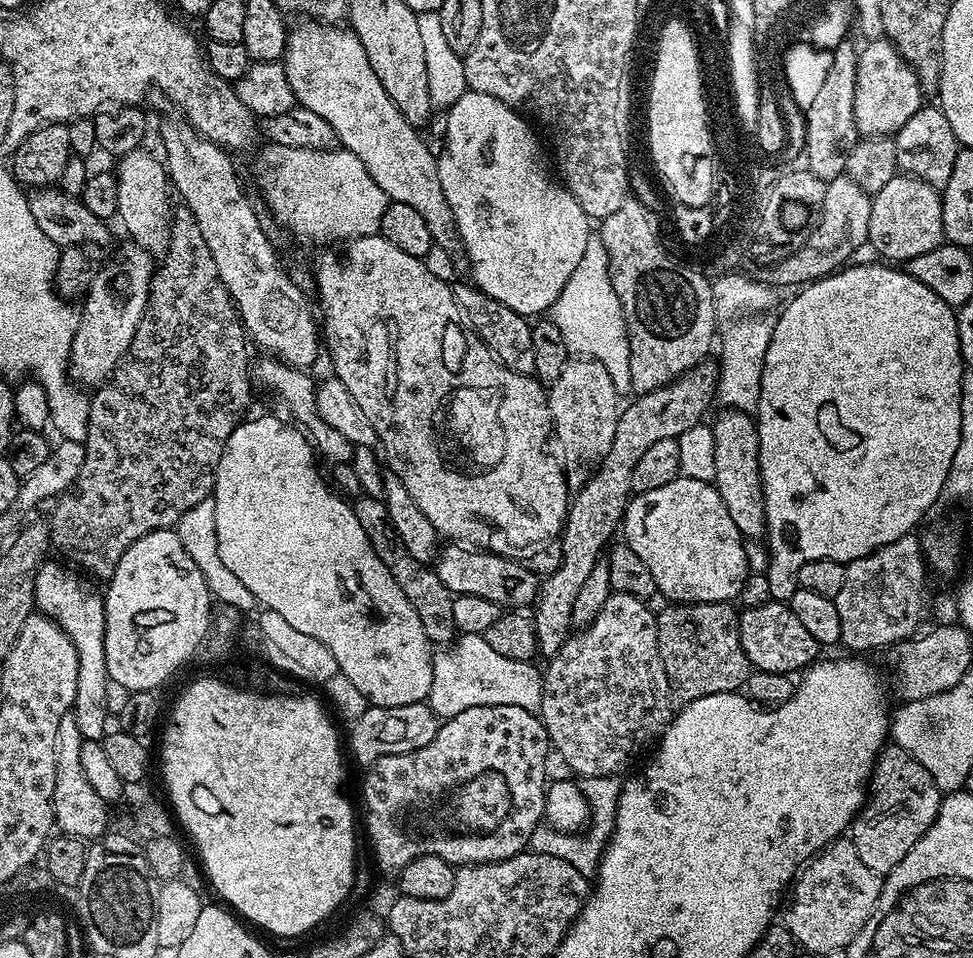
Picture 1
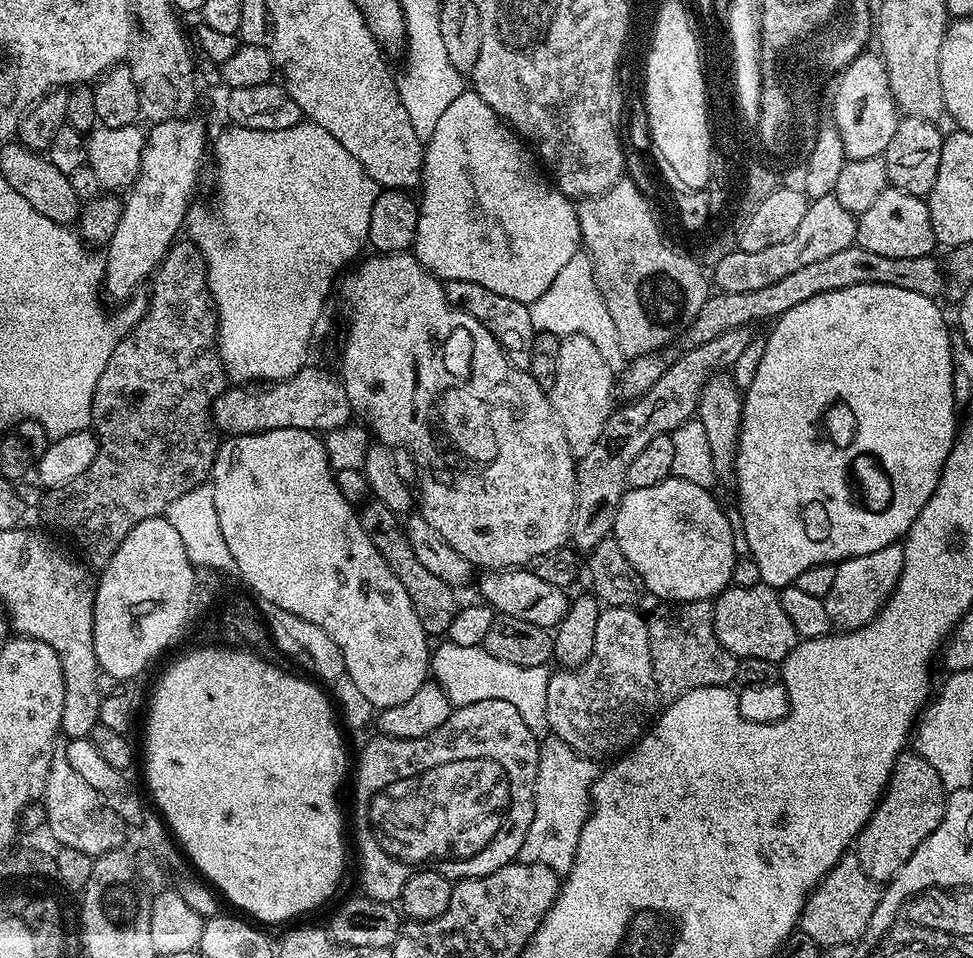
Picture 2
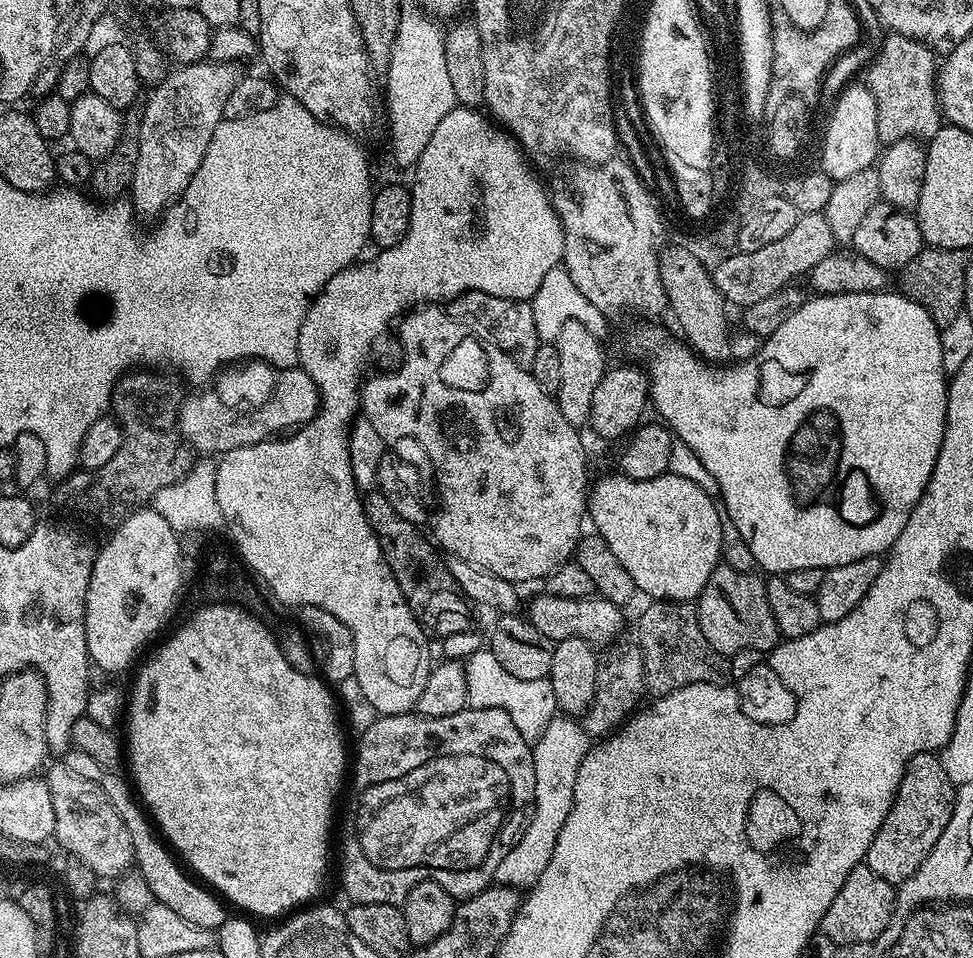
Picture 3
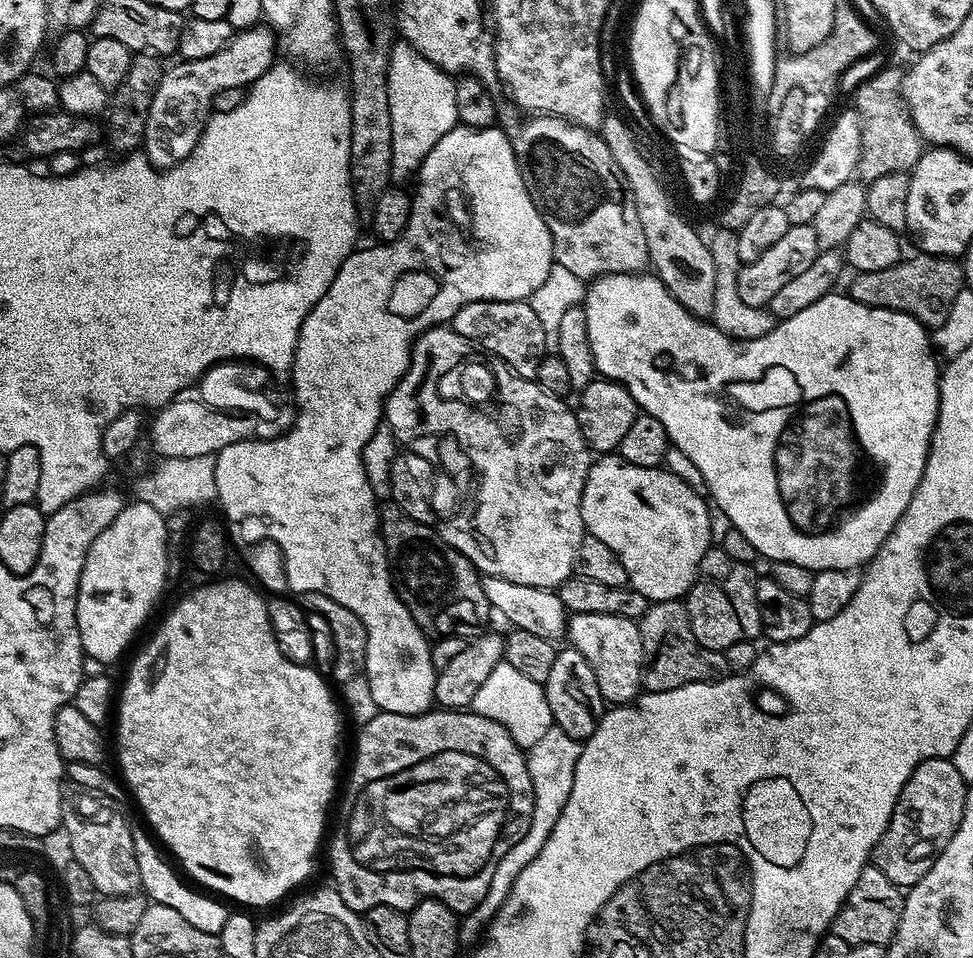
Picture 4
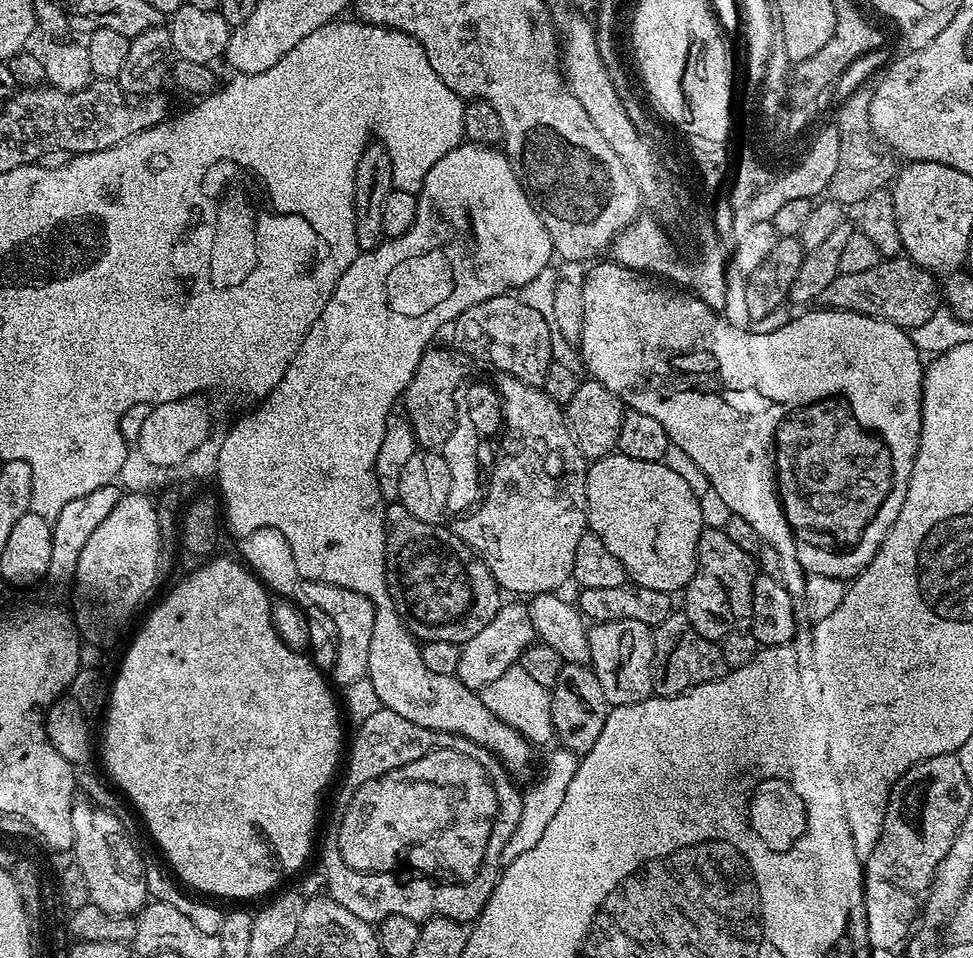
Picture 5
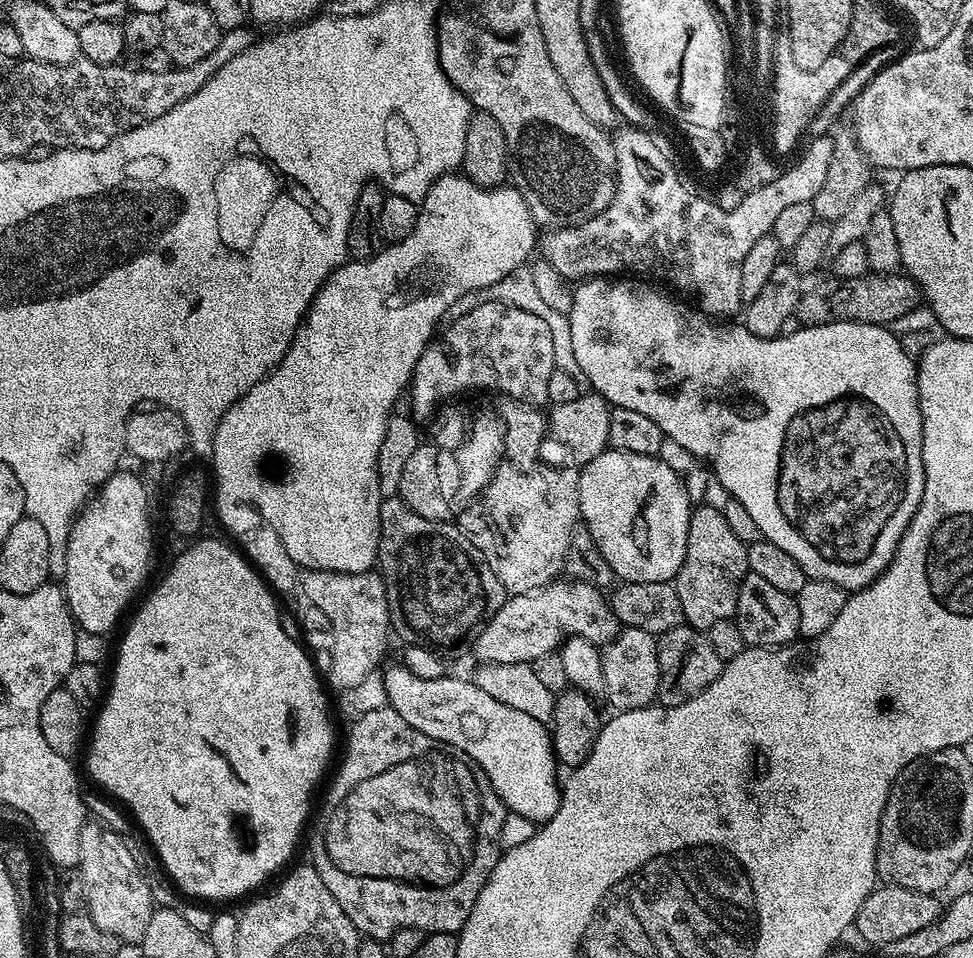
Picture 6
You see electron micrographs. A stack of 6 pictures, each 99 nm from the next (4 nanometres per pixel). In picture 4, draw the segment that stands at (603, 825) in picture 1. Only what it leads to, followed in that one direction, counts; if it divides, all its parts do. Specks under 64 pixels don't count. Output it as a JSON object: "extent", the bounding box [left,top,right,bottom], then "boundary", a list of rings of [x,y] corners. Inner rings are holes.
{"extent":[459,726,582,942],"boundary":[[[554,726],[542,734],[542,738],[527,751],[527,768],[531,788],[534,790],[534,811],[531,815],[530,826],[524,831],[522,838],[506,854],[500,856],[499,862],[495,864],[494,875],[490,878],[490,888],[486,890],[486,897],[482,898],[482,902],[474,910],[461,917],[459,938],[462,942],[468,942],[468,940],[478,942],[483,939],[488,925],[492,923],[502,903],[509,896],[522,870],[541,853],[546,838],[554,828],[554,823],[558,822],[562,808],[569,801],[570,790],[573,789],[574,784],[574,770],[577,768],[582,748],[581,741],[570,738],[564,730]]]}

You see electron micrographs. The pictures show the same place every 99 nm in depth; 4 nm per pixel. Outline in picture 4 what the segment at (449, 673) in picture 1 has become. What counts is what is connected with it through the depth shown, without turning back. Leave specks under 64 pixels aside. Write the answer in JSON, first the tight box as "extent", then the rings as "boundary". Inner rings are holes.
{"extent":[470,662,554,750],"boundary":[[[506,662],[490,670],[490,678],[478,686],[478,694],[474,694],[470,708],[480,716],[506,726],[510,738],[514,738],[519,748],[525,750],[532,748],[542,738],[542,734],[554,727],[544,686],[534,682],[534,678],[526,678],[526,674],[514,670],[514,666]]]}

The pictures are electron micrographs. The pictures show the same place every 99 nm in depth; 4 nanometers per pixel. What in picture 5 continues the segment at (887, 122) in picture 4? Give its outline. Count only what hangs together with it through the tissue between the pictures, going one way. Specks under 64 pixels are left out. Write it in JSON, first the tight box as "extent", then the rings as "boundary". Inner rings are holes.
{"extent":[830,86,898,206],"boundary":[[[861,86],[840,104],[842,105],[840,113],[834,120],[835,127],[840,130],[840,158],[838,170],[830,185],[830,196],[841,206],[863,204],[864,199],[870,194],[874,194],[874,190],[888,188],[898,175],[897,157],[889,151],[884,141],[876,135],[875,129],[872,128],[871,102],[872,92],[867,87]]]}

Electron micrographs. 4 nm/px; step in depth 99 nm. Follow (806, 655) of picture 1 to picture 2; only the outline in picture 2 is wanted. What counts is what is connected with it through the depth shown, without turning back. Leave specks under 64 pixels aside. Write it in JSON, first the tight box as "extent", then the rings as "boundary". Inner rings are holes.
{"extent":[712,584,798,665],"boundary":[[[766,584],[754,586],[729,586],[715,597],[712,606],[712,621],[718,640],[730,655],[741,660],[765,659],[779,665],[794,650],[798,637],[786,610],[782,610],[780,593]]]}

